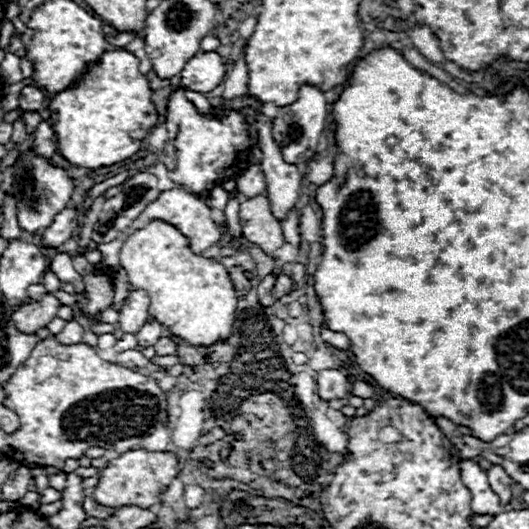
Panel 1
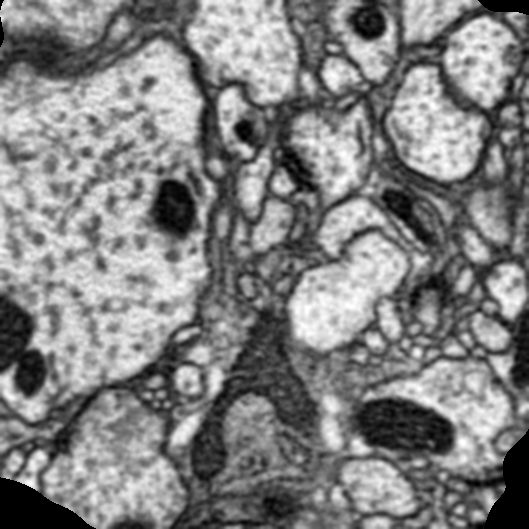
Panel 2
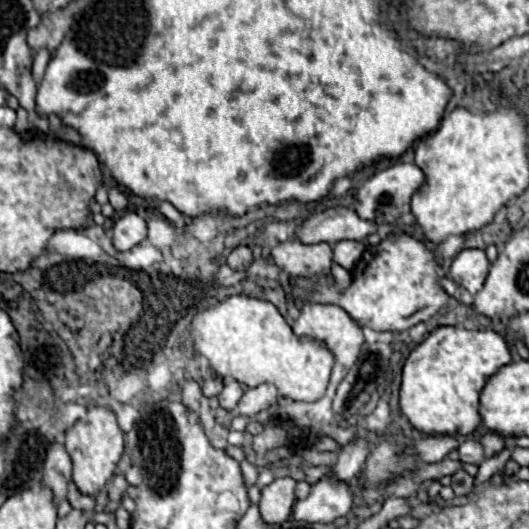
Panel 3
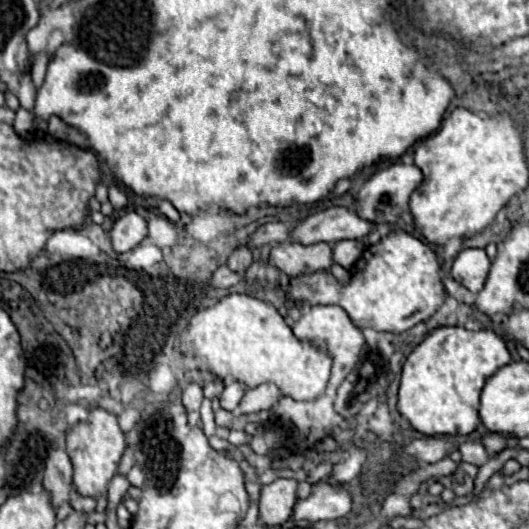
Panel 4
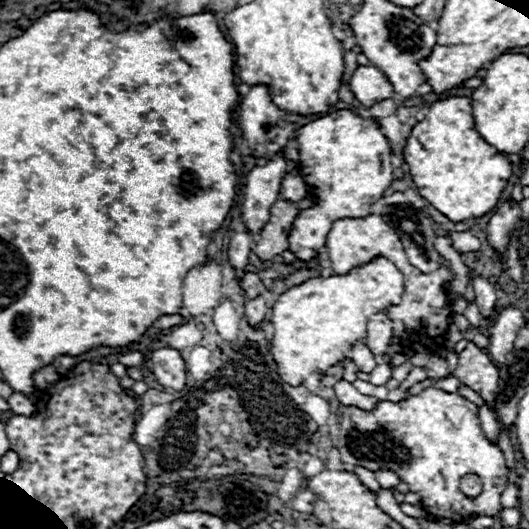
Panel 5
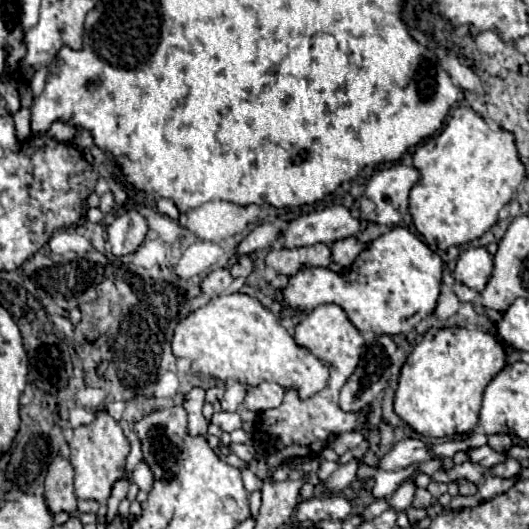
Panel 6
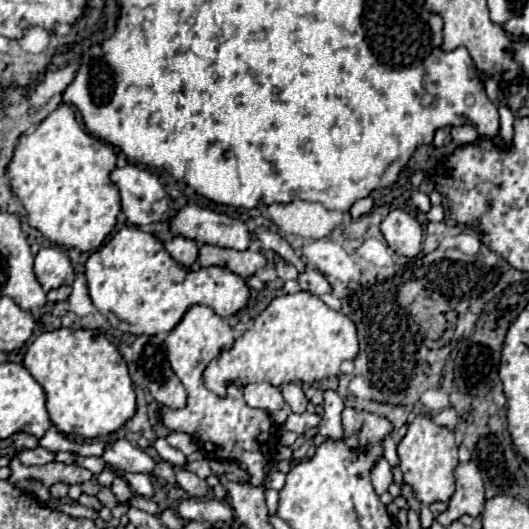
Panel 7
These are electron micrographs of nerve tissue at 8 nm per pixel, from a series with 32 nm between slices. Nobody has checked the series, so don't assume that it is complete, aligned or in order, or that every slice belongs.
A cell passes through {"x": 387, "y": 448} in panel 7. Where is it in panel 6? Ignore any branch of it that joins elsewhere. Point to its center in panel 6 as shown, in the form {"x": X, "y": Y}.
{"x": 134, "y": 458}

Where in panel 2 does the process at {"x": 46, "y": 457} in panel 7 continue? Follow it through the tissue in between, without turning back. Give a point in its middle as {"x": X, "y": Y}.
{"x": 510, "y": 136}

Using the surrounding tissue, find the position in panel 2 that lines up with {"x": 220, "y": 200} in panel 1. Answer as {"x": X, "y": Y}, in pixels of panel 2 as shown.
{"x": 313, "y": 204}

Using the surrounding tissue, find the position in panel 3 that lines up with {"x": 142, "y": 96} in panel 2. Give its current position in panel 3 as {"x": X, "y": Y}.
{"x": 381, "y": 92}

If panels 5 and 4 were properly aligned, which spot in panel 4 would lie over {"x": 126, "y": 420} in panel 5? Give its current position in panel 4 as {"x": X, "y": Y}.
{"x": 61, "y": 221}

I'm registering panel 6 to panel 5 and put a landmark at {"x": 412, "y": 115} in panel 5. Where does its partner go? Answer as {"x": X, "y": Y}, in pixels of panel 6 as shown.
{"x": 467, "y": 319}

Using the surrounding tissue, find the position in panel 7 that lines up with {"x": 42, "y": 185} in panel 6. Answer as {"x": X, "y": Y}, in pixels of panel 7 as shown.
{"x": 486, "y": 185}

